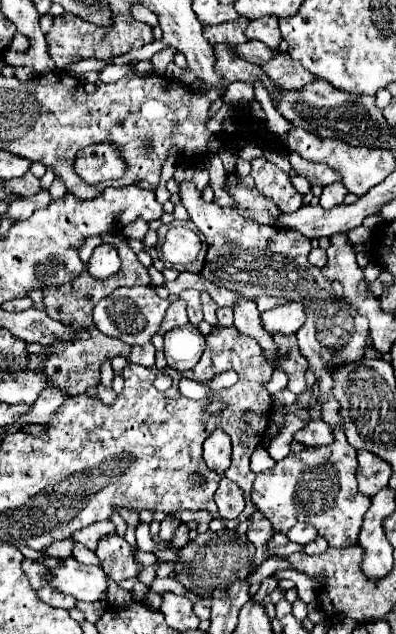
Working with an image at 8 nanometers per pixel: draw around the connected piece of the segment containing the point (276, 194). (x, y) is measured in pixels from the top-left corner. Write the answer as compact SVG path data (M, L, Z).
M263 158L251 160L251 178L255 180L259 194L273 200L281 212L293 212L301 208L303 196L293 188L289 176L273 162Z

